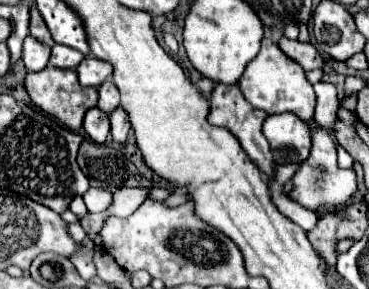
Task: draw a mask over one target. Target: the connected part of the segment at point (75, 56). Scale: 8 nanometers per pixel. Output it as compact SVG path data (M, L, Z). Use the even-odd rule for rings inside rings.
M54 45L52 55L50 55L50 65L62 67L62 69L76 69L82 59L84 55L80 51L66 45Z

